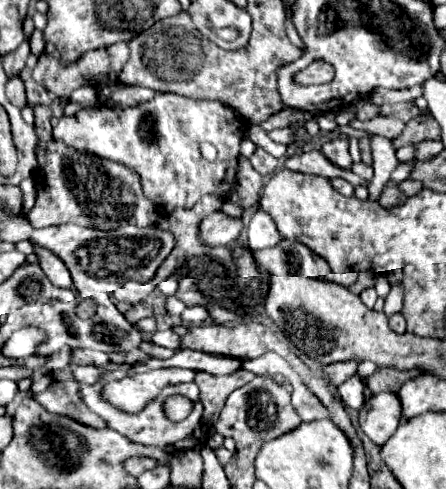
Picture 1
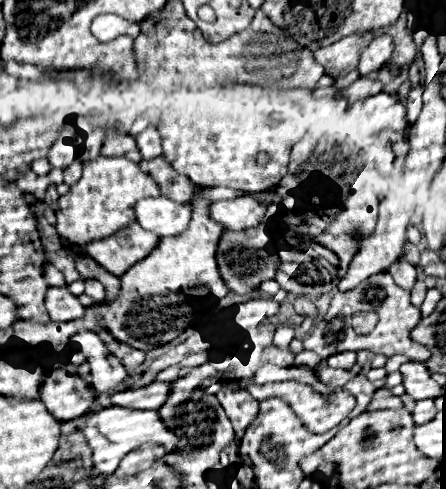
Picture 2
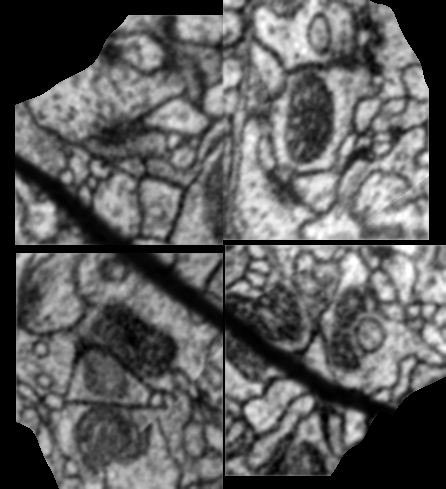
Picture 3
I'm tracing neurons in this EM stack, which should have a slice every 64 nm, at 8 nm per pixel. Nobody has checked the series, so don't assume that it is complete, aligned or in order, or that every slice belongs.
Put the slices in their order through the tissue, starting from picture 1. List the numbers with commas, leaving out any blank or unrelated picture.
1, 2, 3

